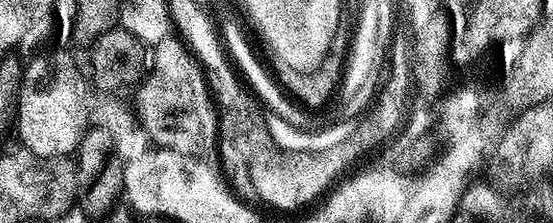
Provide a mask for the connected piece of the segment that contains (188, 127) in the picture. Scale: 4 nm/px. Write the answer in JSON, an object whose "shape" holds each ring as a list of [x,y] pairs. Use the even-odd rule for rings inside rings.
{"shape":[[[170,34],[152,45],[151,63],[136,92],[140,130],[158,149],[204,157],[218,147],[218,111],[202,66],[185,40]]]}

